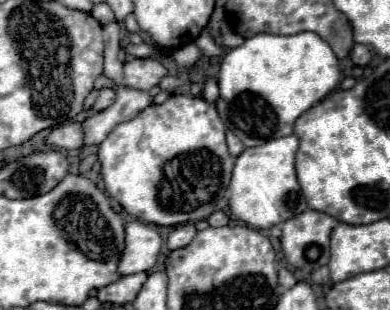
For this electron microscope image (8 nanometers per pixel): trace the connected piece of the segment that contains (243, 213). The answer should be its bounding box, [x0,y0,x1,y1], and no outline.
[229,135,307,229]

